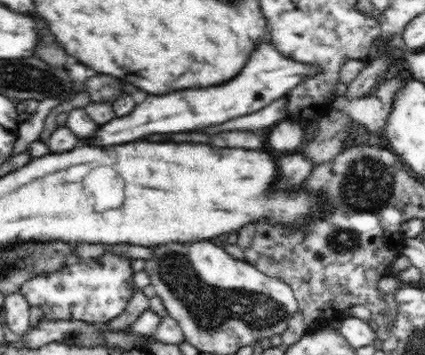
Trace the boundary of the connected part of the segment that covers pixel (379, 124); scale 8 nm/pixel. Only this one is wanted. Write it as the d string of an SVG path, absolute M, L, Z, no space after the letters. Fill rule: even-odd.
M390 79L376 87L376 93L367 98L349 99L345 97L337 102L340 111L347 111L348 115L355 118L355 122L366 127L370 133L384 139L386 119L392 111L396 95L403 89L402 79Z

